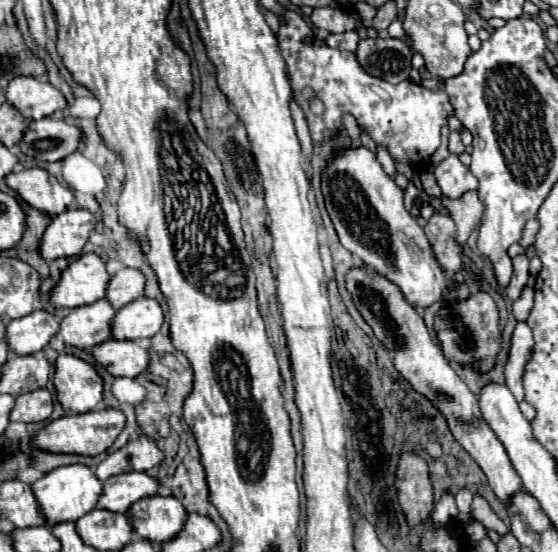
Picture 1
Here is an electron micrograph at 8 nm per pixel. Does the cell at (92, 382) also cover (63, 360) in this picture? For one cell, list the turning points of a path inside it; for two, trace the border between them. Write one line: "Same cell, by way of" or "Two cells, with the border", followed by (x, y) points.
Same cell, by way of (82, 371)

